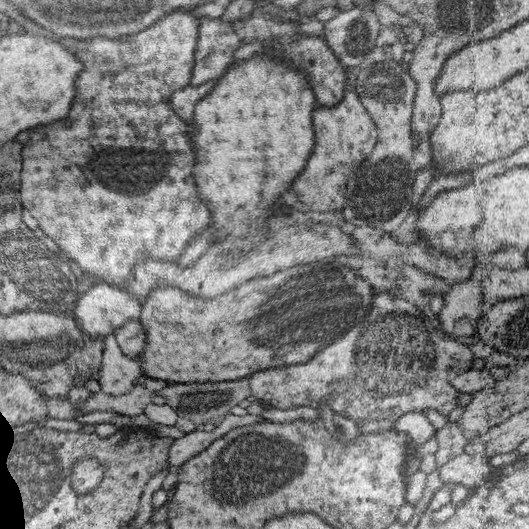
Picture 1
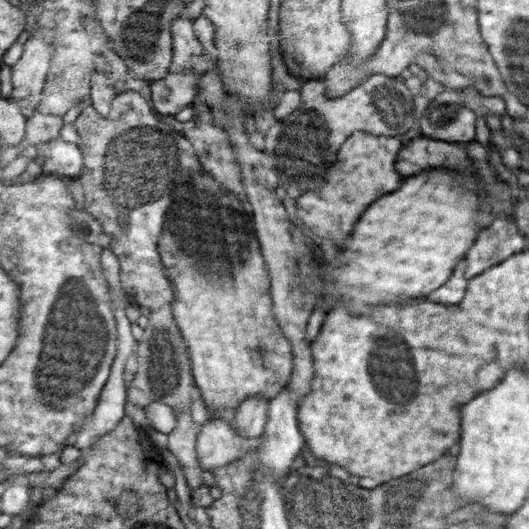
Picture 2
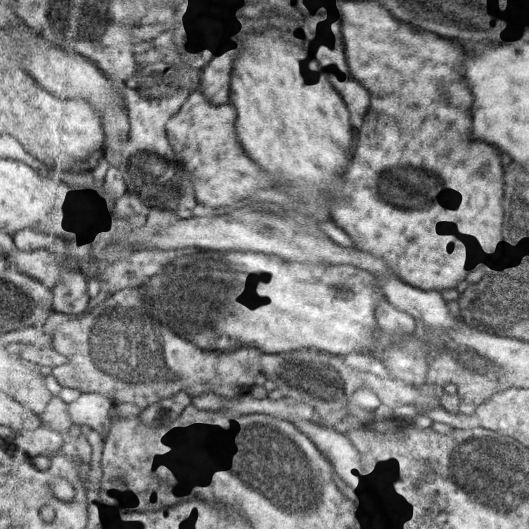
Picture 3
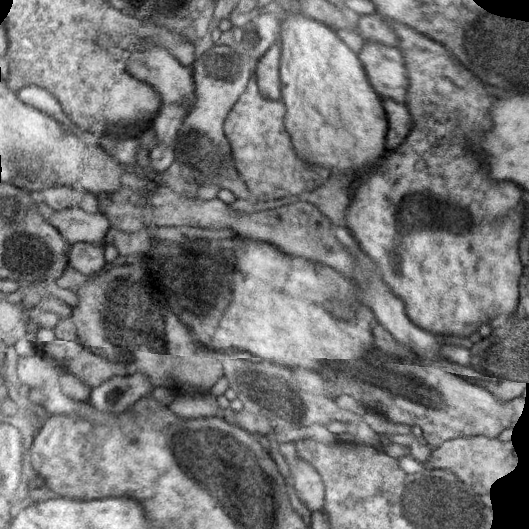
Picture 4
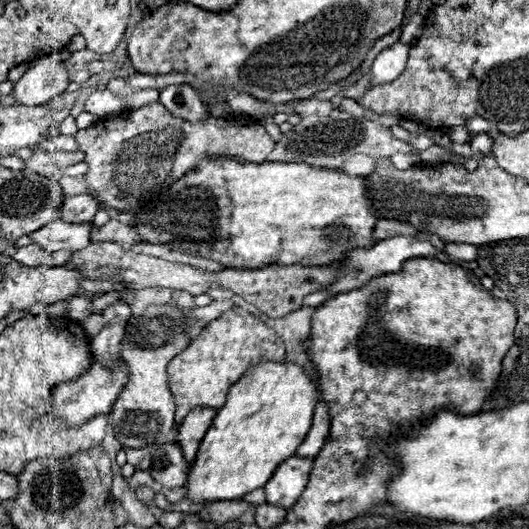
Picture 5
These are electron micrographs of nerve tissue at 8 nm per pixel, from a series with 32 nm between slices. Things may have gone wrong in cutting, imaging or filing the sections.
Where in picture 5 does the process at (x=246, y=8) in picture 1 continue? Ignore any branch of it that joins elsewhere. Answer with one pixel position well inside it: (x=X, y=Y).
(x=266, y=516)

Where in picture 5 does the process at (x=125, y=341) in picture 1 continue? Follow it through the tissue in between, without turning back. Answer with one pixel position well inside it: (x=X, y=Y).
(x=387, y=229)

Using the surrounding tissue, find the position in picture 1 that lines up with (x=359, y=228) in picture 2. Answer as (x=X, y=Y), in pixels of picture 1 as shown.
(x=295, y=164)

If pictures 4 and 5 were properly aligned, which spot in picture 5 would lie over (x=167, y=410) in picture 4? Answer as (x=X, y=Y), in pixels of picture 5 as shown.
(x=228, y=99)

